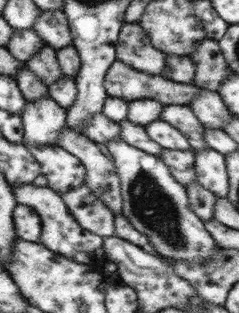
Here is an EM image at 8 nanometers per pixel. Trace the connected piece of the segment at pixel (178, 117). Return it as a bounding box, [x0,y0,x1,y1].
[160,104,211,151]

